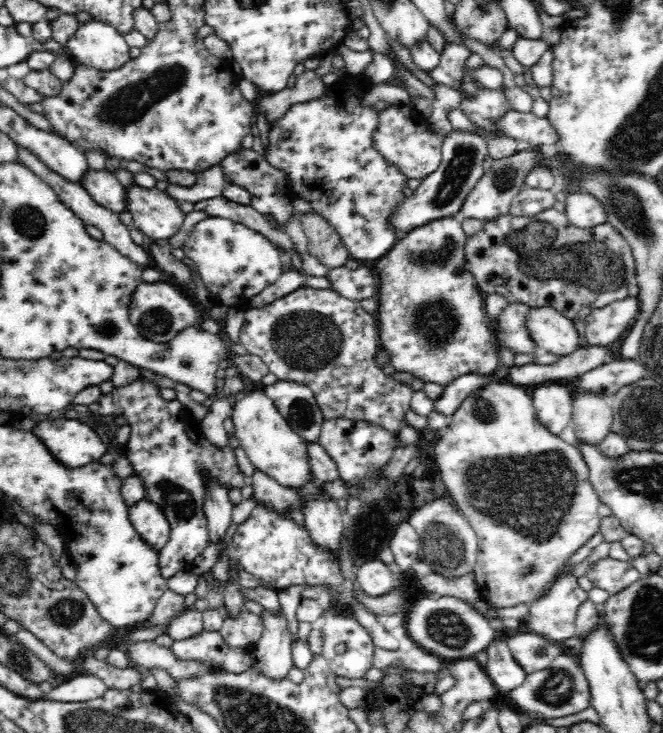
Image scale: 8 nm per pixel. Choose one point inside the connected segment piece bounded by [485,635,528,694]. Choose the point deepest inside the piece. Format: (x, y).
(505, 672)

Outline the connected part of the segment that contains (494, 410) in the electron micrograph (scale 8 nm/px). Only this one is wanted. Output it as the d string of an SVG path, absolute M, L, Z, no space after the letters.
M501 374L492 376L492 381L489 384L490 386L480 388L472 396L468 396L462 406L449 417L449 426L444 429L442 436L435 445L434 459L440 471L440 476L446 485L446 490L452 498L452 502L456 504L455 509L460 510L466 517L477 535L479 547L473 573L475 574L480 599L498 608L510 608L518 606L518 604L529 604L535 601L540 596L540 592L544 590L544 586L556 576L558 569L566 564L568 558L599 532L602 517L598 515L598 506L602 502L600 502L592 483L589 481L589 469L579 448L566 444L564 440L552 434L540 423L540 420L536 417L536 410L530 394L522 386L506 380Z

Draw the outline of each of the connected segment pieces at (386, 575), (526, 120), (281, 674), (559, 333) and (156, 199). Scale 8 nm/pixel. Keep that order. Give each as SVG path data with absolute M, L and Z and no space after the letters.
M377 557L356 566L355 575L358 586L370 596L384 595L392 589L392 573L388 565Z
M509 110L497 120L495 126L507 137L532 147L540 147L542 144L556 144L560 140L550 121L546 117L540 118L534 115L532 111Z
M263 609L260 615L263 633L251 652L254 659L253 667L264 676L273 680L282 680L294 668L288 621L283 612L274 615L272 611Z
M551 306L530 307L526 326L535 345L550 354L563 357L580 347L580 334L572 319Z
M137 184L127 188L126 210L132 213L131 226L140 229L147 240L166 240L183 225L185 215L176 200L156 187L151 190Z

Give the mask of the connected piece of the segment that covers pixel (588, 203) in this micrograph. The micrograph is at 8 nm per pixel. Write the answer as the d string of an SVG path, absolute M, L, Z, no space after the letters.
M582 192L567 194L565 215L572 226L593 228L607 221L606 209L596 197Z

